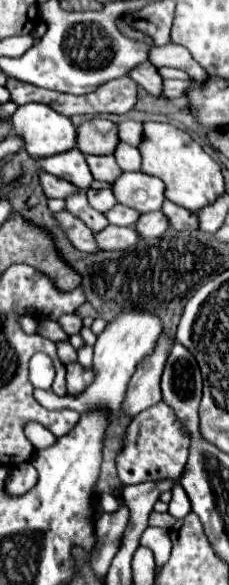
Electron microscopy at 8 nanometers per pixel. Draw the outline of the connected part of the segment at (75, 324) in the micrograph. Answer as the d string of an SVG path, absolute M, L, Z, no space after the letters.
M66 314L61 316L58 323L69 336L79 334L83 327L82 319L76 314Z

